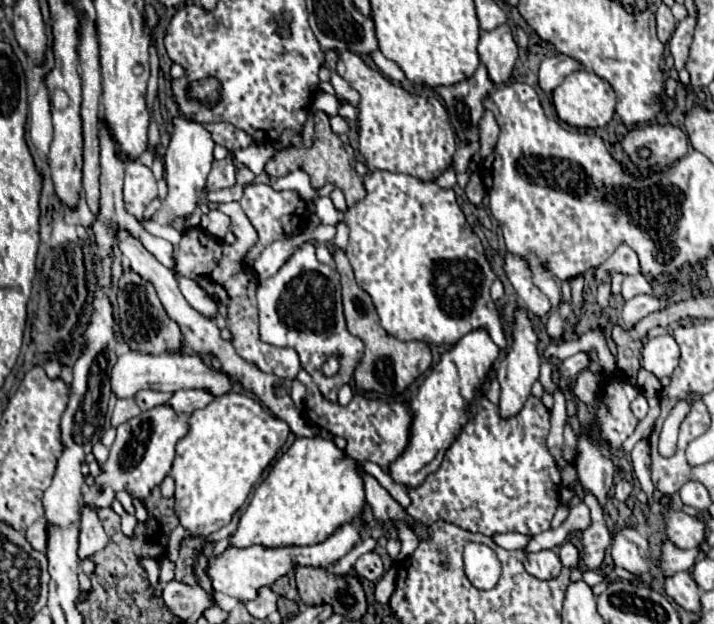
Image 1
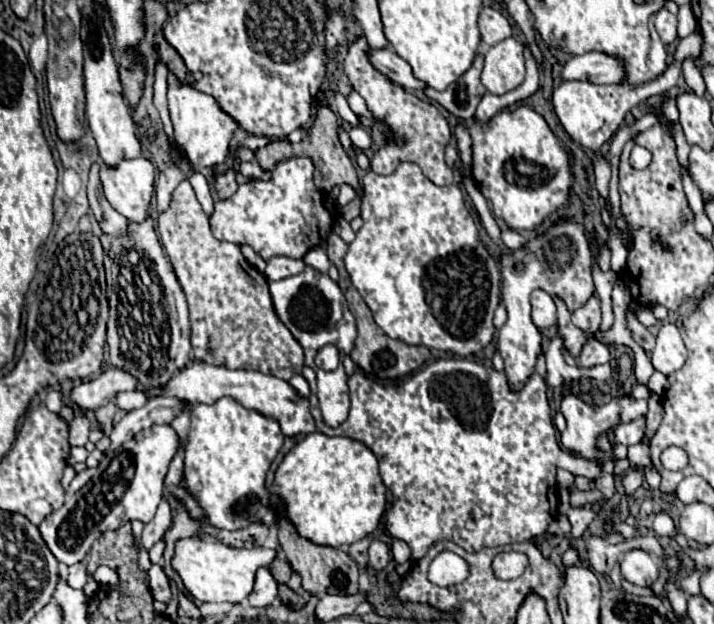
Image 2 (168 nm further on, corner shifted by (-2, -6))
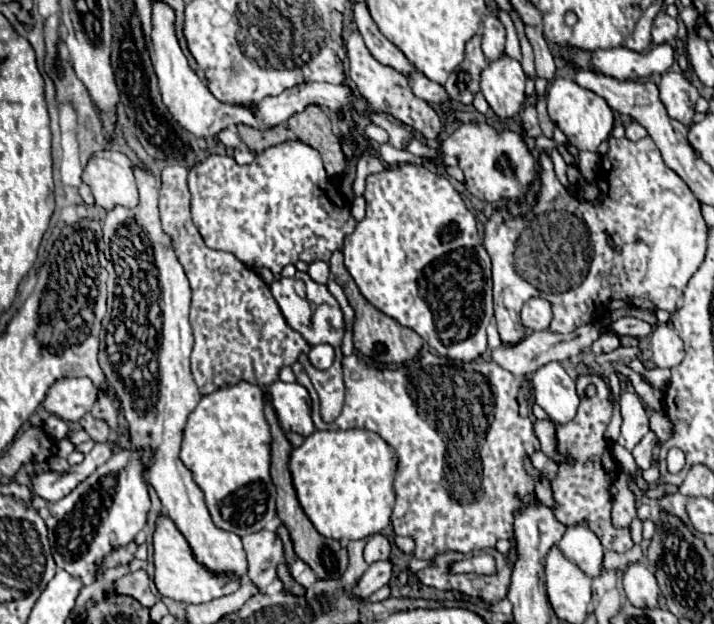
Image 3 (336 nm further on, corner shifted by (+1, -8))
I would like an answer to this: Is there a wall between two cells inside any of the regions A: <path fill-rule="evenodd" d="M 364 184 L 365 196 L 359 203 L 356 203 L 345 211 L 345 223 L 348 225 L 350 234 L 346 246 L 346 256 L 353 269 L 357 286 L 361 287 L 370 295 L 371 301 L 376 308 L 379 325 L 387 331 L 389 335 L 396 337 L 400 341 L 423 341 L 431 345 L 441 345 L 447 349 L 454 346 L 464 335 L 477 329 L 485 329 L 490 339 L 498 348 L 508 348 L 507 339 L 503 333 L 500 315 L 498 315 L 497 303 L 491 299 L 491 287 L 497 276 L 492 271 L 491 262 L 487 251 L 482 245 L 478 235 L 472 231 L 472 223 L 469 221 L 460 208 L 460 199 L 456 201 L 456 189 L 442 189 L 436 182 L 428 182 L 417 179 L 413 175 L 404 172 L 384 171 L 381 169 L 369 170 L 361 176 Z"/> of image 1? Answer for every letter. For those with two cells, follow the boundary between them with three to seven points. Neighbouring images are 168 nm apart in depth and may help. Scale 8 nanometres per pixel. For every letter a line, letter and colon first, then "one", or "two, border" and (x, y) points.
A: one

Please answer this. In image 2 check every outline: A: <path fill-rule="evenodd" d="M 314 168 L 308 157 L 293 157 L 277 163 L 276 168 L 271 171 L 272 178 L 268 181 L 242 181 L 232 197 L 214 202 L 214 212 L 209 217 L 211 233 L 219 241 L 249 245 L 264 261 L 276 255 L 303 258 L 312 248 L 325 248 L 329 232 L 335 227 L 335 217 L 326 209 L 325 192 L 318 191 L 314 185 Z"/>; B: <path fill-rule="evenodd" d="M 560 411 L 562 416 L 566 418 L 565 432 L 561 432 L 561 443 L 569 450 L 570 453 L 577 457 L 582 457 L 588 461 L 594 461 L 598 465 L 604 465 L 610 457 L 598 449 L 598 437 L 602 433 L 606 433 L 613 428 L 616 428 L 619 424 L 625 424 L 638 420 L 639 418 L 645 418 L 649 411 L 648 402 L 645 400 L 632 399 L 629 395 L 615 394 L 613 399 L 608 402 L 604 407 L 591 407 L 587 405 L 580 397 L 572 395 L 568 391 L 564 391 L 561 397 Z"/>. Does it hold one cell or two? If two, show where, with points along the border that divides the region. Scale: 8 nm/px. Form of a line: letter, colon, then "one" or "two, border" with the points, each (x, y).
A: one
B: one

